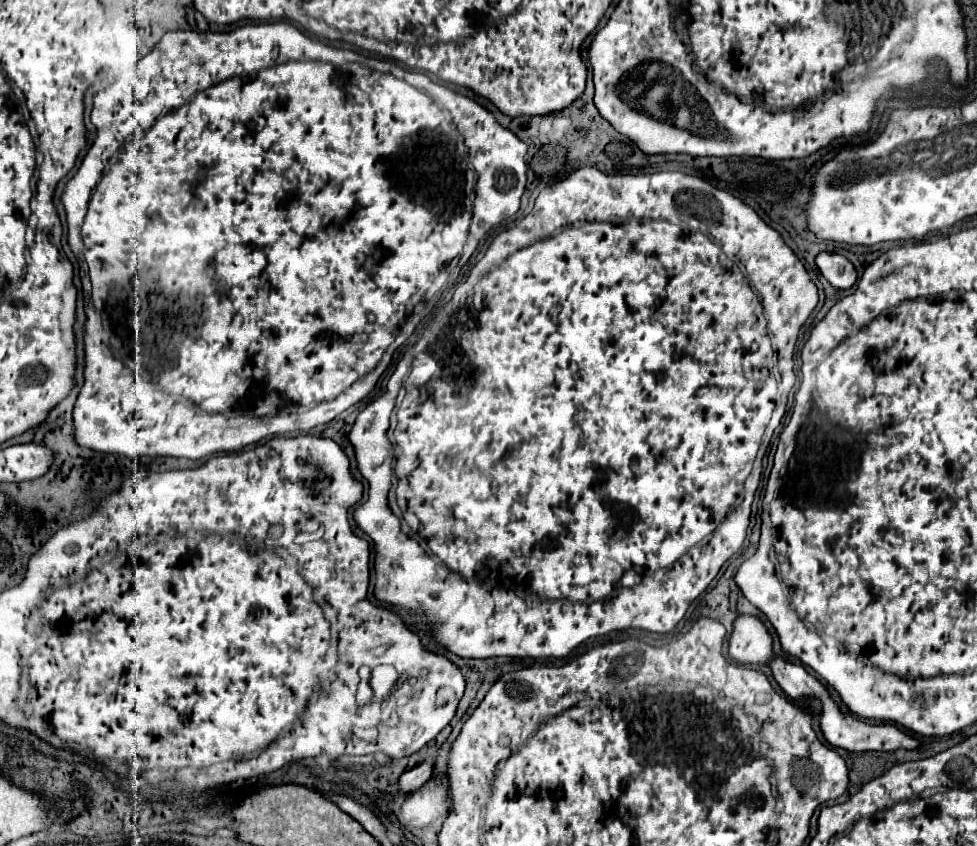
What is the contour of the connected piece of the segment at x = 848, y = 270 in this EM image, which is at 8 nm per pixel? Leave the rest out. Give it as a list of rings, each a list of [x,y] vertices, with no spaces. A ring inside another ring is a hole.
[[[820,252],[816,258],[816,266],[822,272],[822,276],[836,288],[836,290],[850,290],[856,282],[856,270],[854,266],[840,254],[832,252]]]

